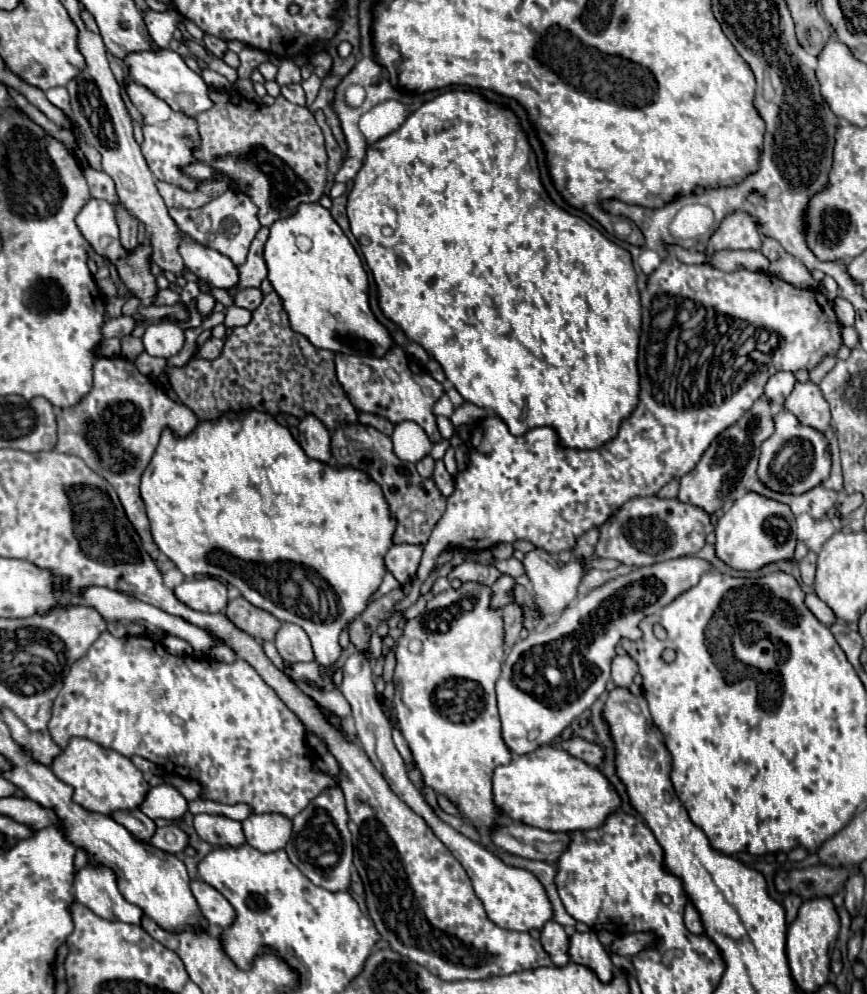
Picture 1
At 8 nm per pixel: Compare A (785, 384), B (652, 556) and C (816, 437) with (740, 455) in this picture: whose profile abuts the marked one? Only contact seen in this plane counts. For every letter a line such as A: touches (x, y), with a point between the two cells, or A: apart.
A: touches (770, 401)
B: touches (695, 504)
C: touches (763, 442)

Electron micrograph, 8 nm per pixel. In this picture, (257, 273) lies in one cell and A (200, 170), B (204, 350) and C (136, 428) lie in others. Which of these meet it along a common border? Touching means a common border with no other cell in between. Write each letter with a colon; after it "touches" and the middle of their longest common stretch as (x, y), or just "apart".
A: apart
B: apart
C: apart

